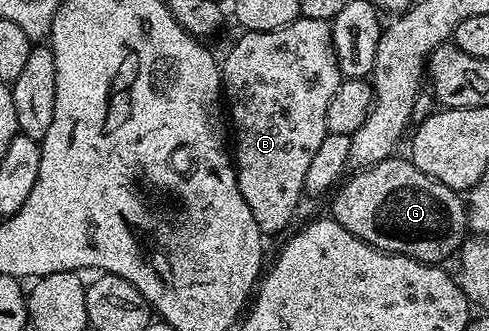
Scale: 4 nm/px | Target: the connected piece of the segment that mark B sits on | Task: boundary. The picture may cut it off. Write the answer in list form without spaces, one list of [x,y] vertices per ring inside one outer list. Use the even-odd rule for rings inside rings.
[[[301,16],[290,22],[290,26],[282,26],[282,30],[244,32],[229,50],[228,57],[222,60],[222,96],[234,133],[238,190],[242,190],[242,198],[246,198],[246,206],[250,206],[250,214],[254,214],[254,222],[258,222],[265,237],[271,238],[291,222],[300,196],[305,195],[306,170],[310,167],[310,158],[314,158],[318,146],[322,146],[322,138],[328,136],[326,110],[341,83],[331,23],[318,18]]]

